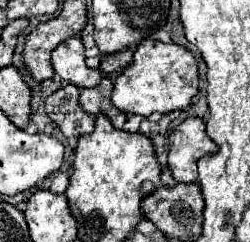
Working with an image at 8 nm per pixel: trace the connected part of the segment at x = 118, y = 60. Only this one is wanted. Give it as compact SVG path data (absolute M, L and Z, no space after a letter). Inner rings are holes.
M124 49L122 53L116 53L116 55L98 53L96 57L88 57L86 63L92 69L100 69L102 73L122 73L126 65L132 63L132 57L134 57L134 49Z

